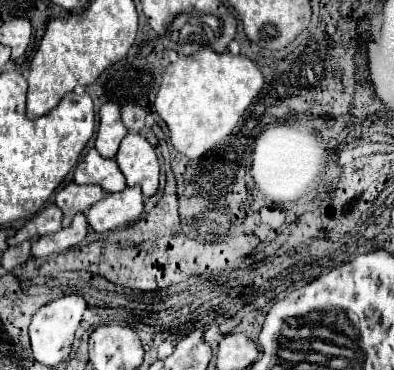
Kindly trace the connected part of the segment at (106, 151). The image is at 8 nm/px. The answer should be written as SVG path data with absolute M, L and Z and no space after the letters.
M106 102L100 108L100 126L98 126L94 148L98 150L98 154L102 154L102 158L114 158L126 134L128 130L126 126L122 126L120 120L120 106L114 102Z

